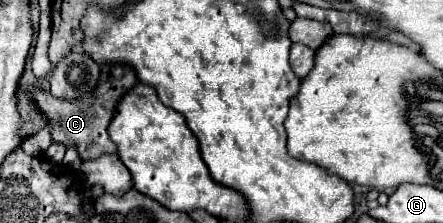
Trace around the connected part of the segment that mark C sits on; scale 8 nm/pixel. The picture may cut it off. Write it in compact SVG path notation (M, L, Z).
M103 65L99 87L89 97L83 97L77 101L67 101L67 99L57 99L43 89L31 89L31 95L37 101L43 115L49 117L49 121L53 125L53 131L51 131L53 141L63 143L65 147L77 147L81 159L97 159L105 153L117 153L117 145L109 139L107 127L113 119L113 111L115 111L117 103L135 85L137 85L137 77L129 67L125 67L125 65Z

